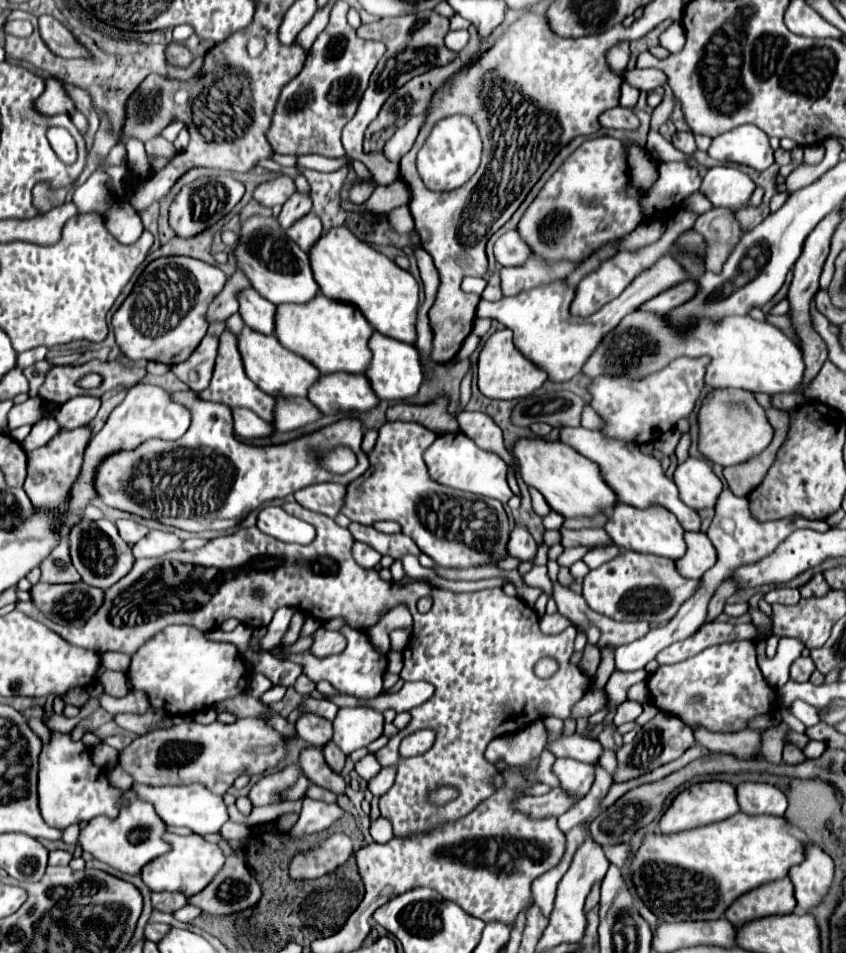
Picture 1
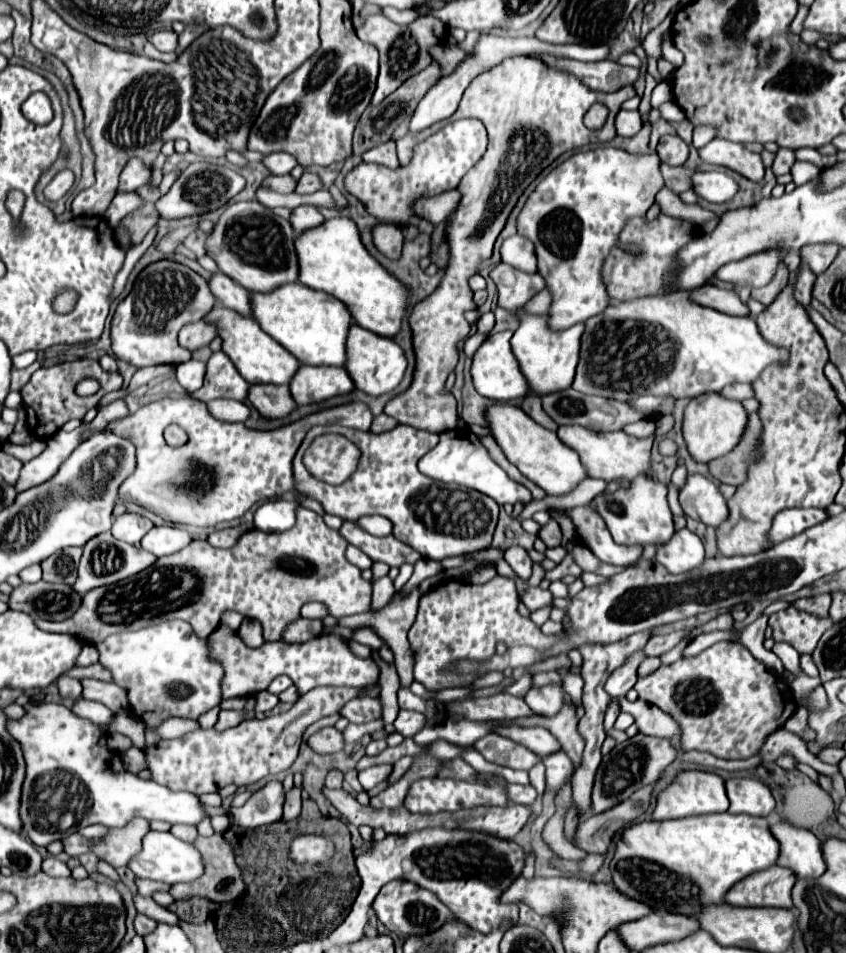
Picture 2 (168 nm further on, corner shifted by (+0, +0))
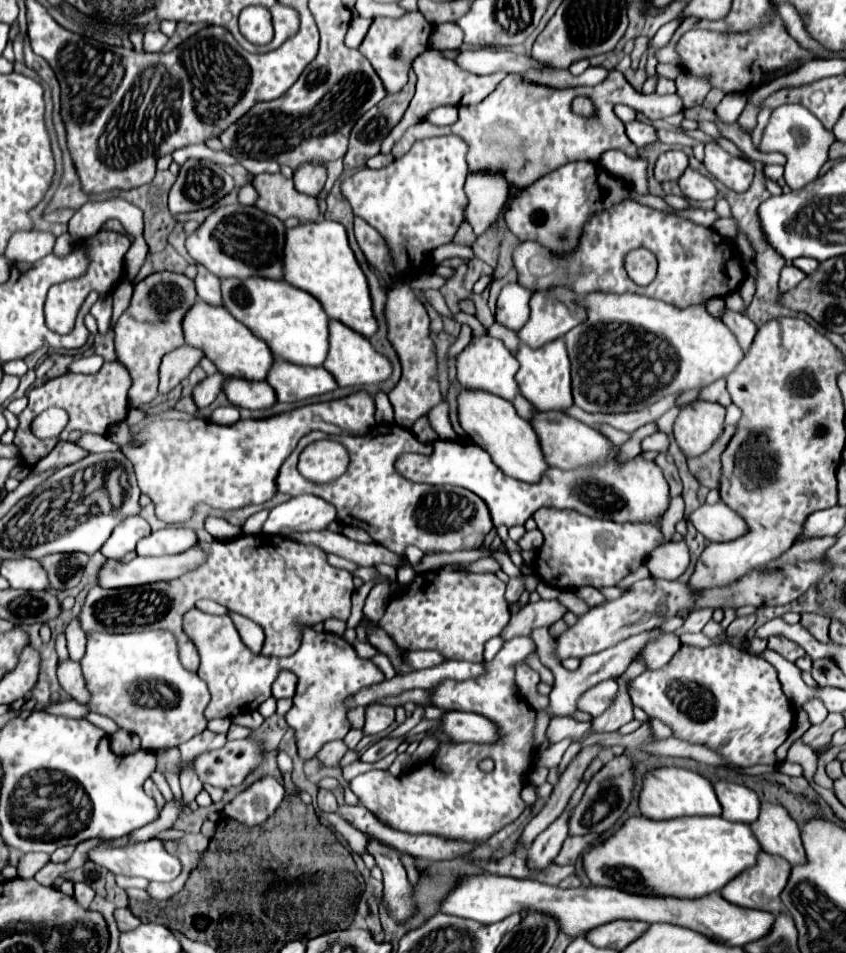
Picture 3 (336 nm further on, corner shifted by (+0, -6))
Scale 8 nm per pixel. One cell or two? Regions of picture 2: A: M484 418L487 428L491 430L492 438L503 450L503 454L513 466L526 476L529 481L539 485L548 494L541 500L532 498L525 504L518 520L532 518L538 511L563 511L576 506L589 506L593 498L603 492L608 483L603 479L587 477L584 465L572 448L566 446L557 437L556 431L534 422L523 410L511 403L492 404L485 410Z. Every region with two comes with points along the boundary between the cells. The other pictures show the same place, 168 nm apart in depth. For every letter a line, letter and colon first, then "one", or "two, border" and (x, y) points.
A: two, border (587, 477), (566, 494), (560, 496), (548, 495)

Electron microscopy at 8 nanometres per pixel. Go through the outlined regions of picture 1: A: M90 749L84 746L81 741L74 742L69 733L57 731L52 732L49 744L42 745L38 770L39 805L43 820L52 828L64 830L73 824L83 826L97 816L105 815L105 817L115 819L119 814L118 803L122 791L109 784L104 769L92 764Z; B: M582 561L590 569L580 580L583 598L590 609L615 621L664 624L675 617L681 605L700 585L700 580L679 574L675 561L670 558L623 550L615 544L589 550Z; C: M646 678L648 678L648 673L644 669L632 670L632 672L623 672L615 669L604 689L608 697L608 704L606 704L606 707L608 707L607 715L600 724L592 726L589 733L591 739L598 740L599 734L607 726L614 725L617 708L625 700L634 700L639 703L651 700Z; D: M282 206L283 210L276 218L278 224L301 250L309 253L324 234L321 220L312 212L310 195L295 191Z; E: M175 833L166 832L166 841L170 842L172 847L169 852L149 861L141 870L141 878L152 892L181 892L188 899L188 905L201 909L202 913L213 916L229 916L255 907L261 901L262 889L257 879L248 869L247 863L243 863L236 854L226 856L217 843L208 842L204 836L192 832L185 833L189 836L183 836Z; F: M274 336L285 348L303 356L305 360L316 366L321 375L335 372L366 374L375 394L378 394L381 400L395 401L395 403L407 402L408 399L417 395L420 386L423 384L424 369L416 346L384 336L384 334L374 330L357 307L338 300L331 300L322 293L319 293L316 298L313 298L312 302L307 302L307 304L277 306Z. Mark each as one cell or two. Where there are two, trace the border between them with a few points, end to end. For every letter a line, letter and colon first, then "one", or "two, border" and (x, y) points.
A: one
B: two, border (623, 550), (614, 557), (590, 569)
C: two, border (645, 681), (637, 681), (630, 686), (626, 692), (628, 698)
D: two, border (311, 212), (304, 215), (285, 230)
E: two, border (226, 856), (220, 870), (212, 880), (200, 891), (187, 898)
F: two, border (376, 331), (368, 340), (368, 347), (372, 355), (371, 363), (366, 373)

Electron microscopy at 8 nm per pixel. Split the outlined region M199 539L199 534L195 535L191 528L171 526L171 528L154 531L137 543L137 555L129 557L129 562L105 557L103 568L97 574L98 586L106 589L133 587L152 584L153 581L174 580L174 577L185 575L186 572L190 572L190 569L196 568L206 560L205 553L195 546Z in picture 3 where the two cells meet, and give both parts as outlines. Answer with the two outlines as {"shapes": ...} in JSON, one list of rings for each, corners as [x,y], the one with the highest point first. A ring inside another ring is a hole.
{"shapes":[[[[163,528],[142,538],[136,546],[136,554],[141,556],[165,556],[182,554],[194,547],[200,539],[191,528]]],[[[194,546],[182,554],[165,556],[131,556],[129,562],[123,562],[123,559],[106,558],[103,568],[97,574],[98,586],[106,589],[116,589],[124,587],[133,587],[138,585],[152,584],[153,581],[174,580],[174,577],[185,575],[194,569],[202,561],[206,560],[206,555],[198,547]]]]}

